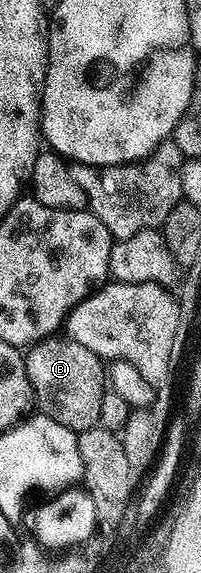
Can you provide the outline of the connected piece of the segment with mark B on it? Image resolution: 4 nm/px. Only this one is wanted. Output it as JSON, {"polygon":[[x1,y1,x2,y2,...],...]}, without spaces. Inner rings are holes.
{"polygon":[[49,337,33,343,24,355,24,368,32,386,32,397,39,414,48,415,54,422,69,427,71,431,81,432,97,426,102,413,102,397,106,390,106,363,86,345,78,345,78,341,67,337]]}

